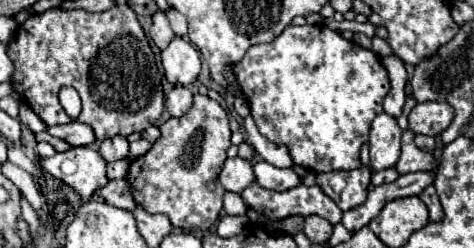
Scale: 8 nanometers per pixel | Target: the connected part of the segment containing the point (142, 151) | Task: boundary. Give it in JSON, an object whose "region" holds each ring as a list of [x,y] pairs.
{"region":[[[140,139],[140,141],[134,141],[130,143],[130,159],[138,159],[142,155],[146,155],[150,151],[150,143],[146,139]]]}

